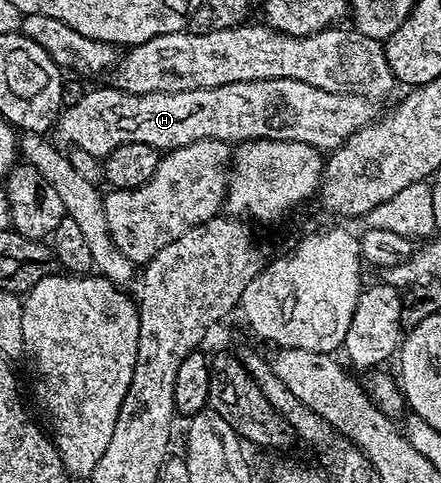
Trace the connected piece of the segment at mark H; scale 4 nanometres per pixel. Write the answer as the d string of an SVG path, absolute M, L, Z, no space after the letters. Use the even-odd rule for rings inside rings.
M269 78L268 80L248 80L236 84L224 84L216 88L200 88L184 92L152 92L151 94L129 94L123 90L90 90L83 98L67 105L58 115L56 135L59 143L67 142L67 147L84 149L92 156L105 159L116 147L129 142L148 144L159 152L169 152L199 142L205 138L215 138L221 142L241 144L255 142L258 138L280 140L281 142L303 142L316 146L323 152L333 152L347 138L375 121L375 103L364 96L324 92L324 88L312 88L304 80Z

